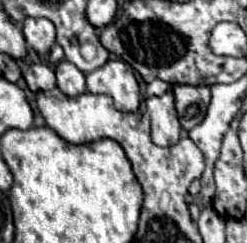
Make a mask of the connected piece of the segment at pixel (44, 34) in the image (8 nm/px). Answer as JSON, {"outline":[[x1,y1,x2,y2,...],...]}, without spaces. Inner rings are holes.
{"outline":[[25,18,21,32,27,46,37,54,49,54,51,46,55,44,55,26,47,18]]}

